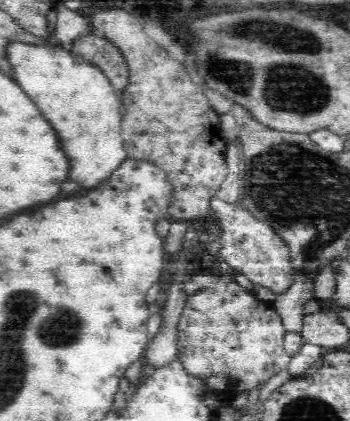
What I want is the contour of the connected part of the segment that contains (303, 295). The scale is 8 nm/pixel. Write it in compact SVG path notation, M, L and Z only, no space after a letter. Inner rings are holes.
M296 278L289 287L275 294L273 304L288 333L300 332L305 317L303 302L312 296L312 292L312 282L305 278Z

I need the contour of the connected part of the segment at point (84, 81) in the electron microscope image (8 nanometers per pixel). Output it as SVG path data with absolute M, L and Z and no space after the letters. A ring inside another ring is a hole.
M55 42L50 48L42 48L14 43L8 46L7 51L14 66L16 82L38 104L42 116L58 136L58 144L68 160L68 180L84 188L100 184L127 157L121 131L123 111L120 93L100 69L76 58L67 46Z

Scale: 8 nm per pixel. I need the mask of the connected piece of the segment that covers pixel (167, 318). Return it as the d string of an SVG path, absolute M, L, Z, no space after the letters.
M175 281L175 284L169 286L167 301L161 314L161 325L144 349L141 360L152 368L164 368L166 364L176 361L177 324L186 298L182 284Z

